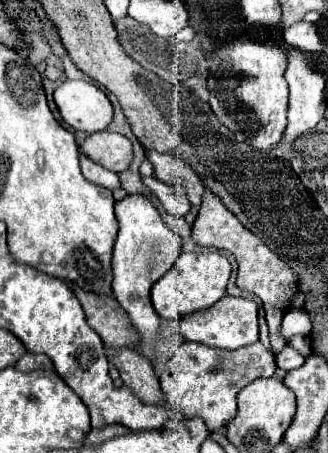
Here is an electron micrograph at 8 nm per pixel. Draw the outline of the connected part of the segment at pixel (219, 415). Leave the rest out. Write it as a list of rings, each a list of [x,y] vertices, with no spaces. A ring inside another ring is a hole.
[[[186,341],[168,359],[160,373],[160,387],[166,395],[170,411],[182,413],[184,417],[202,417],[208,431],[218,431],[236,413],[236,395],[242,387],[258,377],[272,377],[276,373],[274,353],[268,351],[260,341],[242,347],[238,351],[214,349],[202,343]]]

